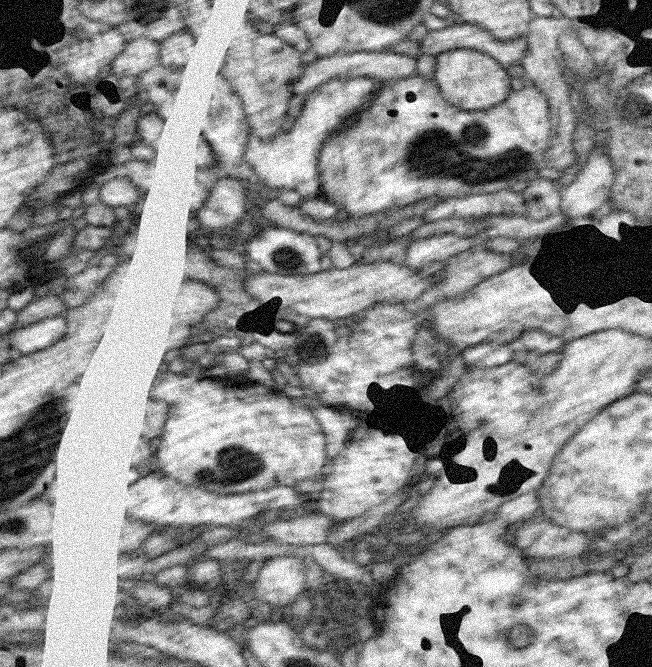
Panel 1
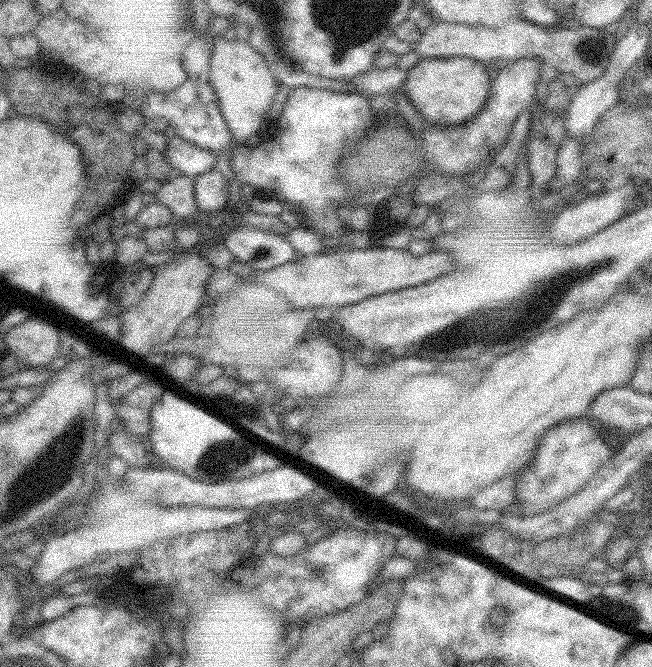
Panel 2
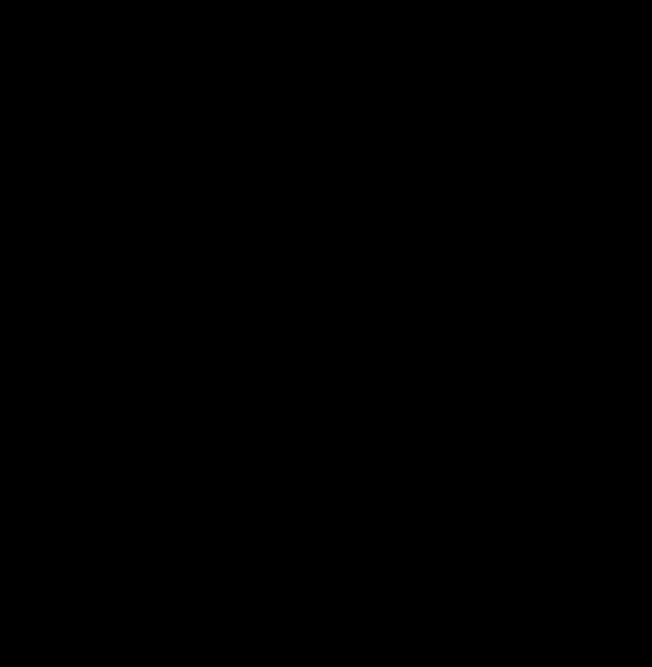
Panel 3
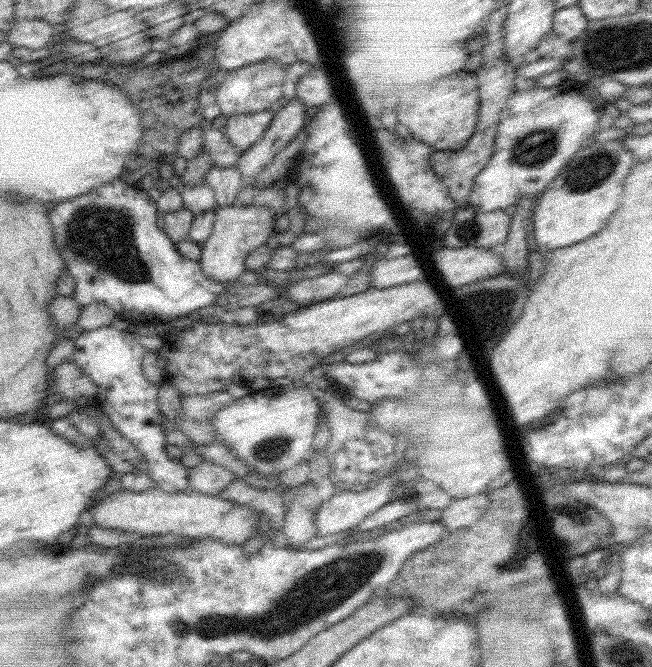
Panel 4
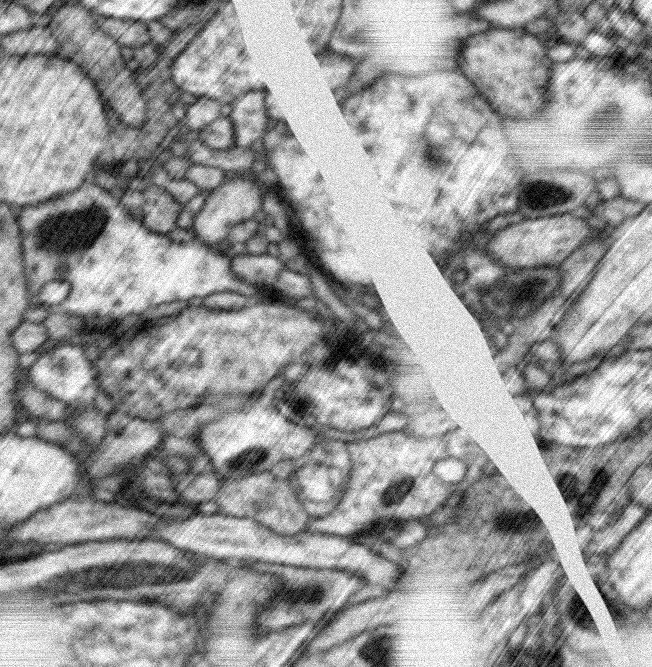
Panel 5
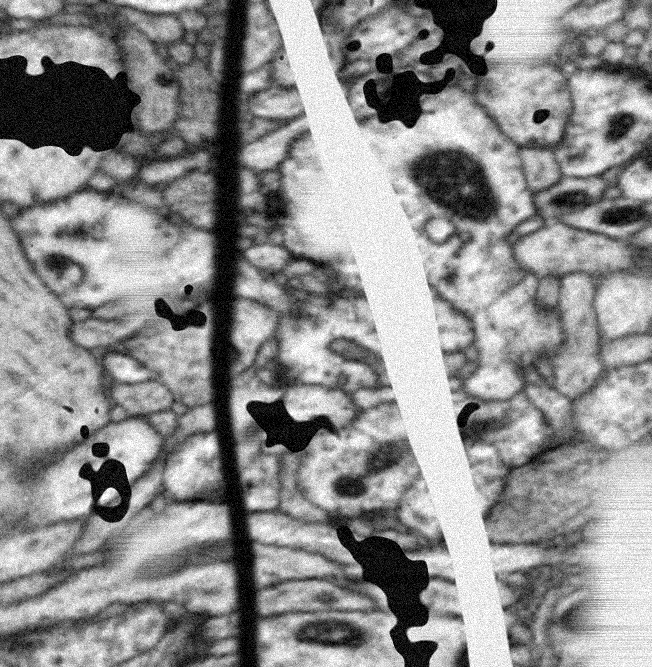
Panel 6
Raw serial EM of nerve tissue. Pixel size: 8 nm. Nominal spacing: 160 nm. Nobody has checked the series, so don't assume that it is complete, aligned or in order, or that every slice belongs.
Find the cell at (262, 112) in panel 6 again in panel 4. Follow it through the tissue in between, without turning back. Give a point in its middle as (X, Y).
(320, 85)

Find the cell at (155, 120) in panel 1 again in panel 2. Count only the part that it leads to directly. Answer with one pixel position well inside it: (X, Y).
(192, 162)

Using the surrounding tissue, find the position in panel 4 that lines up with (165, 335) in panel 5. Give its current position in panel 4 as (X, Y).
(203, 333)

